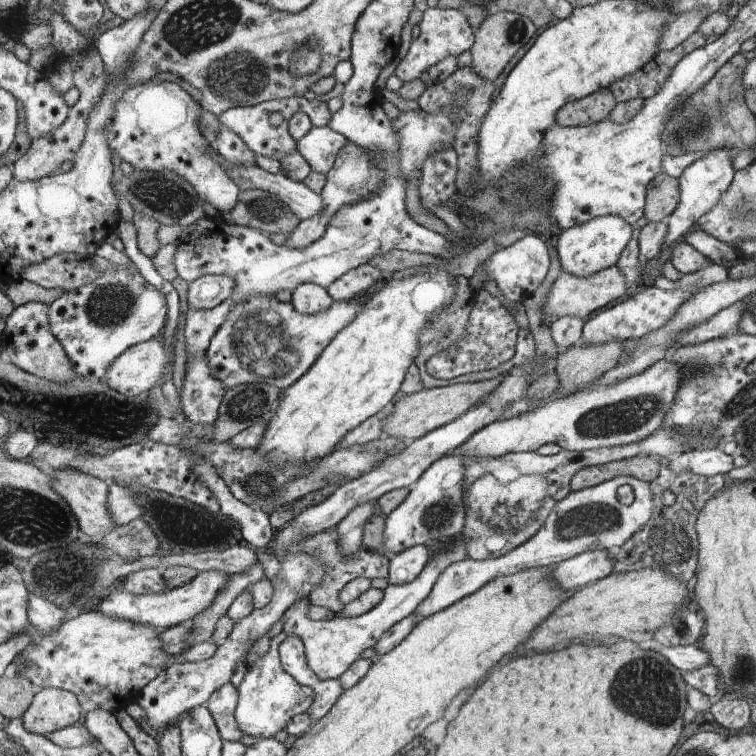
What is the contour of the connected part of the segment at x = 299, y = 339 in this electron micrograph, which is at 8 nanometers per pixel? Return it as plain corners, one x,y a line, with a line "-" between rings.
375,289
362,292
344,302
333,301
328,310
312,315
298,313
291,303
280,302
270,294
250,296
230,308
227,320
219,327
207,349
212,375
228,389
246,383
260,383
286,390
307,374
328,344
372,298
373,291

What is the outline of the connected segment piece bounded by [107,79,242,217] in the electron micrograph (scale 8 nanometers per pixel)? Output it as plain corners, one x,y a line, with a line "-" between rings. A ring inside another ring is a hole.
156,79
129,87
122,92
122,96
114,106
112,122
108,126
108,146
112,153
120,156
122,162
127,162
138,172
159,173
162,170
170,170
178,174
180,178
192,184
192,188
196,189
203,202
209,202
223,217
235,208
242,192
235,181
228,176
224,164
220,164
220,160
214,158
219,152
202,136
196,124
196,114
201,112
202,108
198,108
196,104
198,102
194,102
175,82
160,82

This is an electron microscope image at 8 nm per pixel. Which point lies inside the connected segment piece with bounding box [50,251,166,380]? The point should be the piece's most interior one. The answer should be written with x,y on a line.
96,323

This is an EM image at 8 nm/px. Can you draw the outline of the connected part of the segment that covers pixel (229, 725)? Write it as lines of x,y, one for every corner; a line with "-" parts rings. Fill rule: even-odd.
231,682
216,691
206,703
207,708
214,715
215,724
219,728
219,736
223,741
239,741
244,735
235,720
238,692

